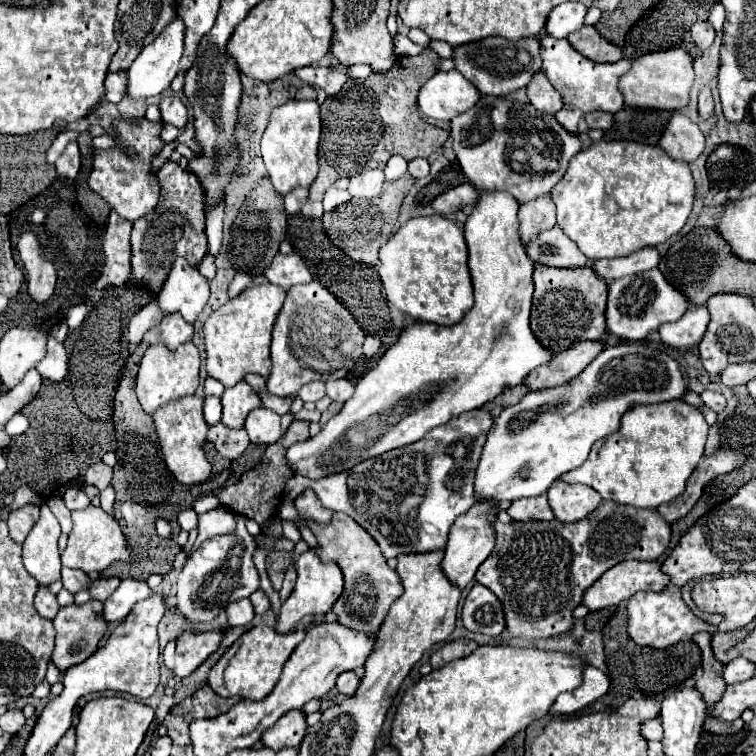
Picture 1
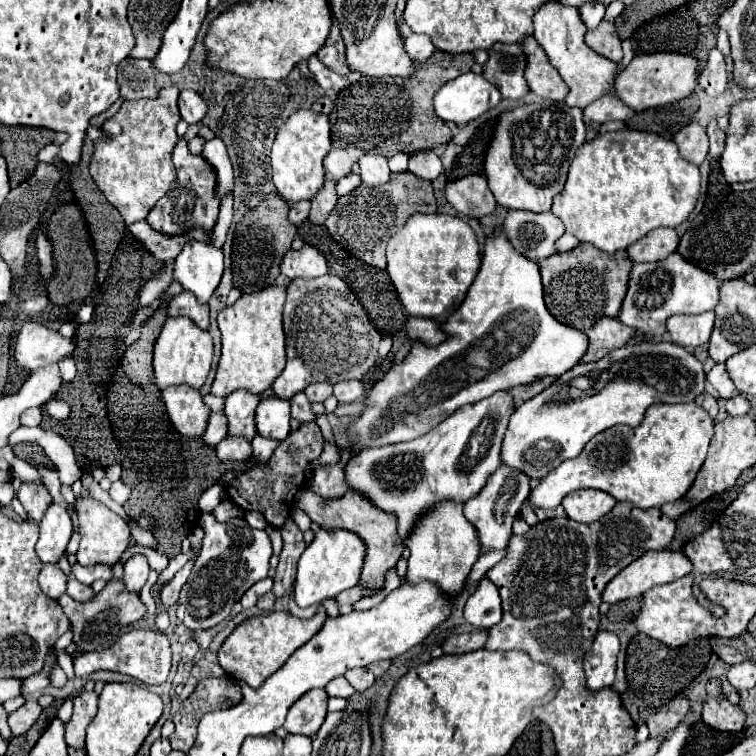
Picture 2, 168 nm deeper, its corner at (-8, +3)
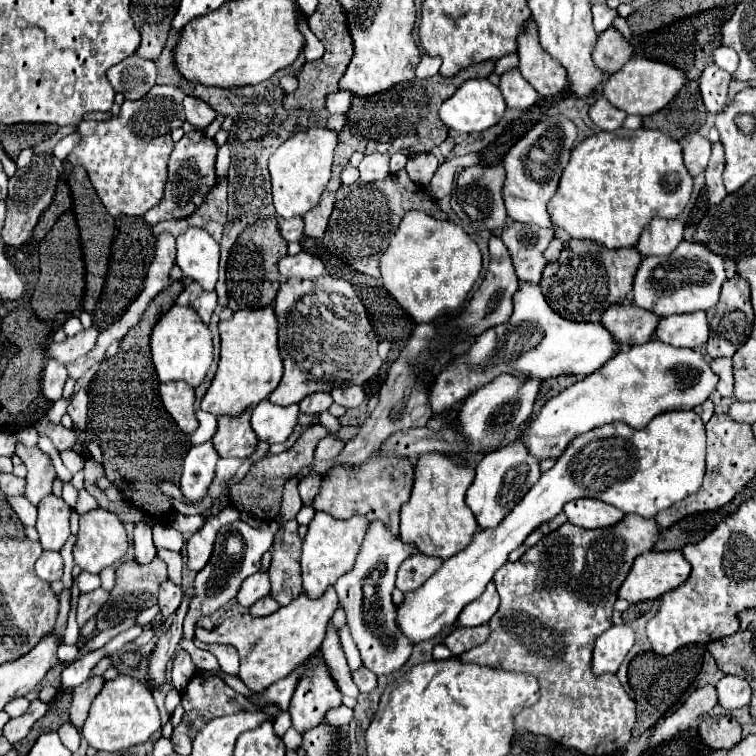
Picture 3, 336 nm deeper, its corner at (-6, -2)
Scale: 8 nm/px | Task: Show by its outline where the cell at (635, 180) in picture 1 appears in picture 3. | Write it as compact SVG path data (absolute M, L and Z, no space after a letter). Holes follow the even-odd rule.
M638 128L636 132L598 132L582 140L570 154L570 162L562 172L556 194L548 202L548 214L570 238L588 238L606 248L628 248L640 238L642 228L660 216L676 218L688 204L692 194L692 176L682 160L682 146L660 130Z

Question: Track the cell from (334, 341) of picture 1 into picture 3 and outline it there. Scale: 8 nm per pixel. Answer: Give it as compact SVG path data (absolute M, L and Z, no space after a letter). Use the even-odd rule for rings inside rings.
M332 276L314 280L290 278L280 286L272 306L278 318L280 356L284 358L284 376L270 394L272 404L298 404L314 392L330 392L334 386L364 384L378 374L382 366L376 350L378 338L364 302L348 280Z

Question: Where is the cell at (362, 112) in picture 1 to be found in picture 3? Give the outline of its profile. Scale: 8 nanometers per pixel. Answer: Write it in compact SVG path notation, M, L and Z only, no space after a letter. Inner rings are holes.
M482 62L482 64L474 64L468 66L464 70L460 70L456 76L452 78L444 78L440 74L432 76L432 78L414 78L412 82L406 84L396 84L390 92L382 92L370 98L354 98L352 108L348 112L348 124L346 128L338 134L340 142L336 146L334 152L334 166L332 166L332 178L322 194L322 200L316 208L312 208L308 214L302 216L304 220L304 234L314 238L314 240L322 240L324 230L328 226L328 218L332 214L334 208L334 200L336 200L336 190L340 188L340 172L342 168L348 164L350 156L354 152L364 152L364 154L424 154L430 152L434 146L442 144L448 136L448 128L442 124L442 120L438 118L438 108L442 106L442 102L446 98L450 98L458 86L462 86L462 82L472 80L472 78L488 78L494 72L494 62Z

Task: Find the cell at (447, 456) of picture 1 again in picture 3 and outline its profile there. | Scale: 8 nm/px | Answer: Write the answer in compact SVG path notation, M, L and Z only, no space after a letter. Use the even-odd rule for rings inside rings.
M500 374L498 378L494 378L494 382L488 382L486 386L470 394L458 410L458 420L460 420L458 432L470 440L470 452L462 452L460 458L476 466L478 454L488 454L492 450L498 450L502 446L504 434L530 418L540 384L542 384L540 378L520 380L510 374Z

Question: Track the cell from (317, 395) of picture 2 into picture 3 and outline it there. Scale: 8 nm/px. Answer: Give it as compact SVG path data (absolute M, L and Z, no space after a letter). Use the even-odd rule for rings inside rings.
M318 392L318 394L310 394L306 396L302 402L300 402L300 410L304 414L320 414L320 412L326 412L332 404L332 396L328 392Z

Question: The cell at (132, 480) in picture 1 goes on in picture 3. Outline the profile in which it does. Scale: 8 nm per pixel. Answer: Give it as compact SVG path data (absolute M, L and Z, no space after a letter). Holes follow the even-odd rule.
M182 280L172 282L172 286L168 290L162 290L162 294L158 294L150 306L146 308L146 314L142 314L140 322L120 340L120 348L118 354L112 356L110 360L104 360L96 372L96 376L90 382L90 408L88 408L88 424L90 430L94 430L94 434L88 436L96 436L100 448L104 454L114 458L114 482L120 486L122 484L122 496L144 510L152 508L152 514L158 518L160 522L168 522L168 518L172 516L172 498L162 494L158 490L158 482L160 480L172 480L174 484L178 484L180 480L180 470L182 470L182 462L184 456L190 450L190 438L178 430L176 422L172 422L170 414L166 412L166 408L160 402L160 394L158 394L158 378L156 378L156 370L152 366L152 358L150 358L150 332L154 328L154 324L158 322L158 318L170 310L170 306L174 306L178 294L182 292L184 284Z

